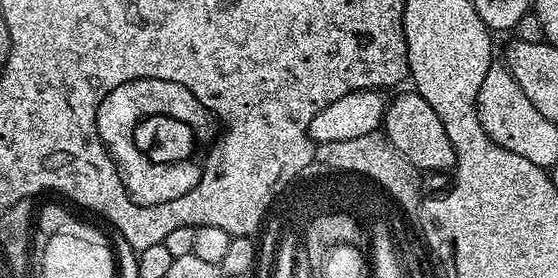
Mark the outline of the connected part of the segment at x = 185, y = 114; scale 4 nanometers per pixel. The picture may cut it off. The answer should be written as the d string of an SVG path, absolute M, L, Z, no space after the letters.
M141 78L125 82L124 90L114 88L103 98L96 113L99 138L120 171L131 202L140 206L167 205L184 196L184 190L196 181L196 166L148 166L148 162L136 154L136 146L132 146L132 122L136 122L140 114L152 114L152 110L160 110L160 114L176 114L176 118L188 118L196 129L203 127L200 106L192 102L191 95L183 94L177 82L144 82Z

